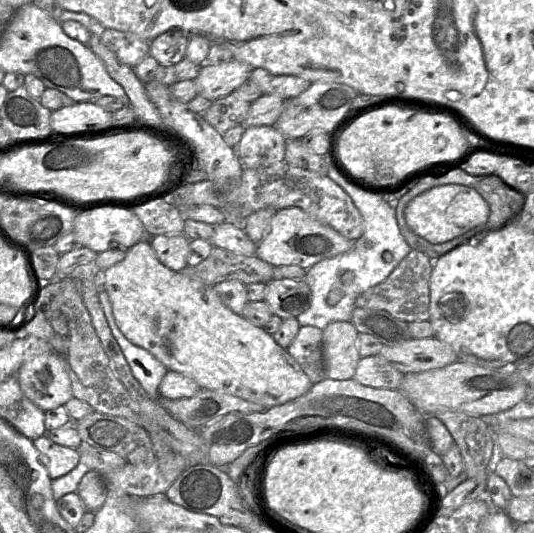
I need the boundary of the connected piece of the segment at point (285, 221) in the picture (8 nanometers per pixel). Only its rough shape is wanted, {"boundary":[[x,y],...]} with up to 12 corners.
{"boundary":[[297,207],[278,210],[256,256],[272,266],[316,263],[354,242]]}

